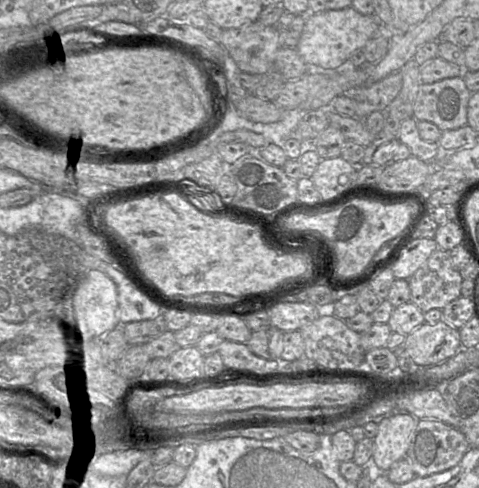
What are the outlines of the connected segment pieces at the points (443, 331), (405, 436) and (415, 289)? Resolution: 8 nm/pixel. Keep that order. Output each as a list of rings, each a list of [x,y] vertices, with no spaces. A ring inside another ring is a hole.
[[[444,319],[435,324],[424,322],[406,336],[403,347],[418,367],[442,363],[462,349],[459,329]]]
[[[407,412],[383,419],[373,439],[373,460],[381,472],[386,472],[399,460],[406,457],[418,421]]]
[[[437,249],[426,262],[408,279],[411,290],[411,301],[423,313],[432,309],[443,310],[450,302],[461,296],[463,278],[460,271],[454,268],[449,251]]]

